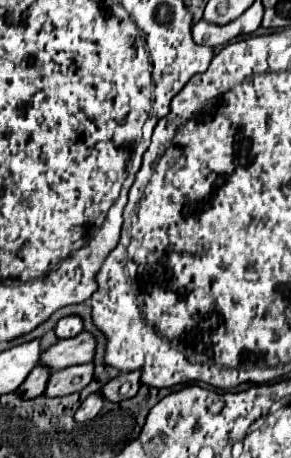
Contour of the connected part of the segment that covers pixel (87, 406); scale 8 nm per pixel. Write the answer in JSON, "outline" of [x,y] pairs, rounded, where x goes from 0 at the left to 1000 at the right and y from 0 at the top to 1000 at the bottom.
{"outline":[[[316,856],[289,878],[282,878],[282,886],[268,891],[268,900],[261,900],[261,913],[275,917],[275,921],[296,921],[296,917],[316,917],[344,895],[351,895],[351,886],[357,886],[357,865],[351,865],[351,856]]]}

